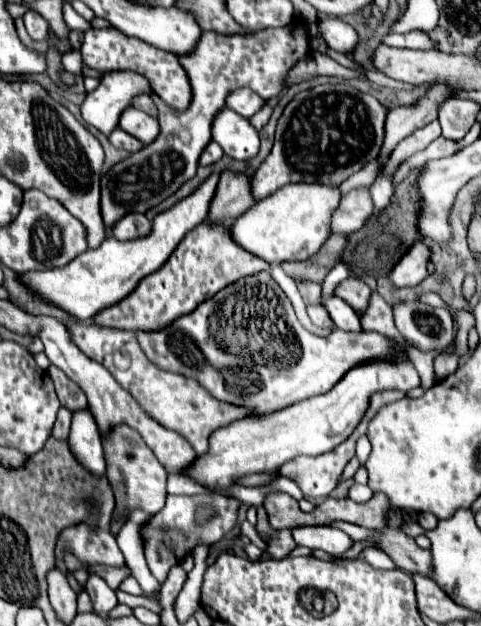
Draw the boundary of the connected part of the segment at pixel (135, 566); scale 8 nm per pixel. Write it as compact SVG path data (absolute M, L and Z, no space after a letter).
M136 508L130 513L130 518L116 536L117 544L122 551L126 565L132 576L140 584L146 596L153 596L160 591L161 584L152 576L143 551L143 542L140 536L140 526L147 522L150 514Z

